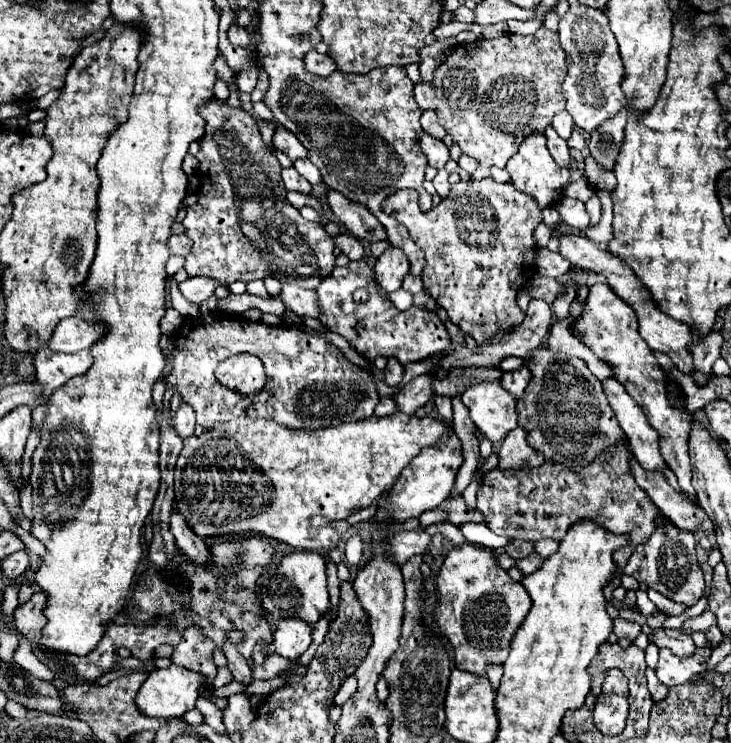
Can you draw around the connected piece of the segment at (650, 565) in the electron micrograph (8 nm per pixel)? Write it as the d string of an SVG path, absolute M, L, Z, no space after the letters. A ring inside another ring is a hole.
M660 514L656 520L654 534L646 542L642 542L634 548L632 558L622 568L622 572L634 576L640 584L658 590L660 594L664 594L666 598L670 598L674 602L694 606L704 596L704 576L702 576L702 570L698 564L696 544L698 542L694 538L694 532L680 530L678 526L674 526L668 518L664 518Z

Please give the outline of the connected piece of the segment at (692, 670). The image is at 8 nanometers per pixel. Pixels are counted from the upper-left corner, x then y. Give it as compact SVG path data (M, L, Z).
M660 648L660 660L656 666L656 676L664 686L686 684L694 674L706 670L706 660L712 654L712 648L696 650L694 658L674 658L668 648Z

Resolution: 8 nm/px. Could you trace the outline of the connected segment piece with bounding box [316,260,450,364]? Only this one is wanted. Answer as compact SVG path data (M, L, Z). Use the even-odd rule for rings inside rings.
M360 260L350 262L348 266L336 266L328 276L322 278L320 286L316 288L318 294L318 320L332 332L342 334L350 346L364 356L366 360L374 360L376 356L396 358L400 364L416 362L428 358L450 346L450 336L446 332L444 322L438 318L436 312L422 310L418 306L410 306L408 310L398 310L388 298L378 296L378 286L372 280L372 270ZM358 288L366 288L370 298L364 304L352 300L352 294Z

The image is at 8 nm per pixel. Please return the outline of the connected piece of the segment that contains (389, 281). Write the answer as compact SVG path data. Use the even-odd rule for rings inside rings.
M390 246L378 260L374 266L374 276L376 282L382 290L386 292L394 292L402 286L404 276L408 274L408 260L404 256L404 252L400 248Z

